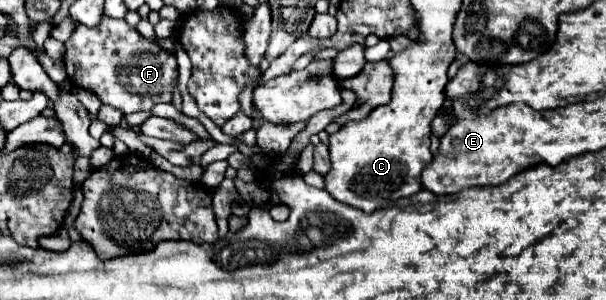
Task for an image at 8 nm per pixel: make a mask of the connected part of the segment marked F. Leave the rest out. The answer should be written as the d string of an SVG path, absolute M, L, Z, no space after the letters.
M105 16L101 20L101 24L95 28L77 24L75 32L65 42L65 46L67 46L67 52L65 52L63 60L65 60L69 80L79 88L95 92L103 104L119 108L123 114L131 114L131 112L149 112L155 104L173 100L173 86L179 76L175 54L169 54L157 42L143 38L125 20L115 20L115 18Z

